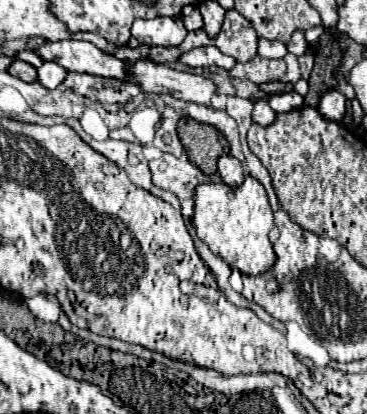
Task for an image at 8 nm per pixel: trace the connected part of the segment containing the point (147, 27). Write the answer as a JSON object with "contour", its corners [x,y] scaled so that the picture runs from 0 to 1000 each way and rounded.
{"contour":[[[417,43],[417,48],[368,48],[357,82],[384,106],[488,111],[504,97],[510,72],[493,43]]]}

